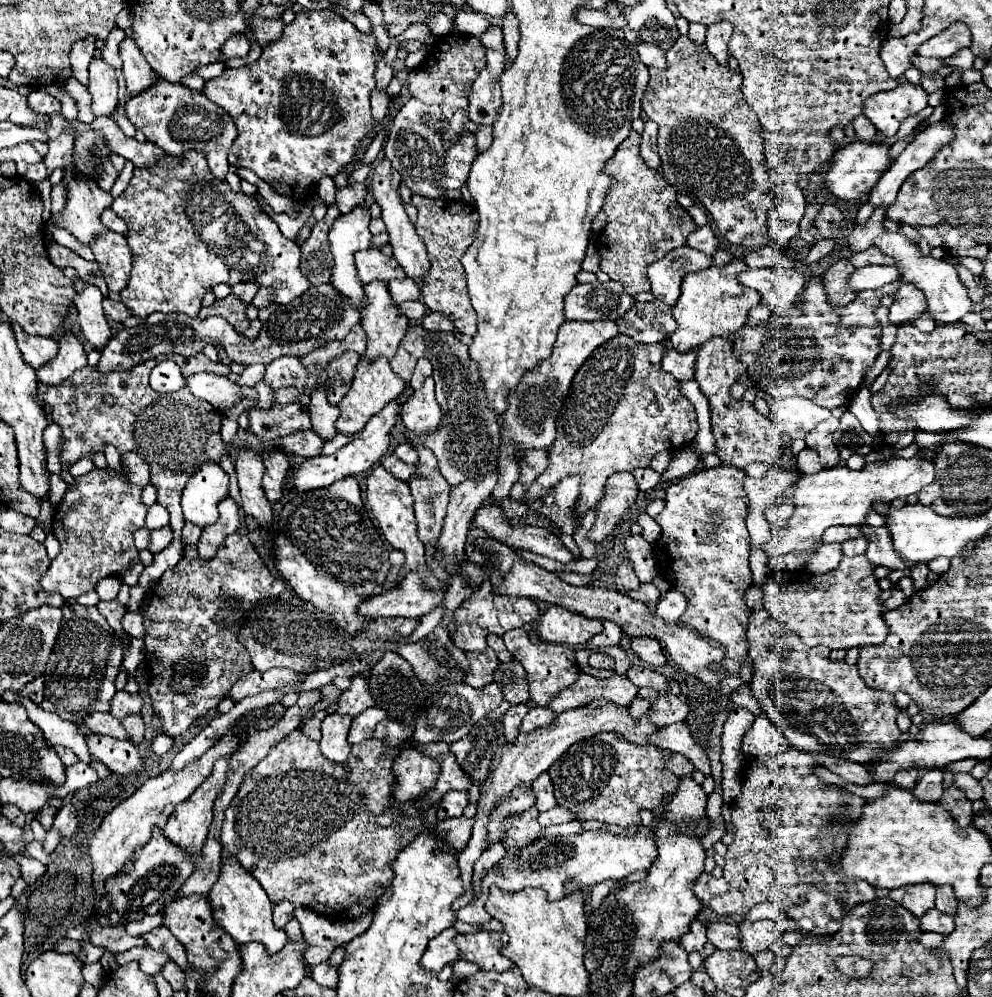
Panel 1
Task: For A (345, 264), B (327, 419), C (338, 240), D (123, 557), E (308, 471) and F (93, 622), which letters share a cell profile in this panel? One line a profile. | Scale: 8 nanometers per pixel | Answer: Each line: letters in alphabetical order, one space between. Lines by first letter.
A C
B
D
E
F

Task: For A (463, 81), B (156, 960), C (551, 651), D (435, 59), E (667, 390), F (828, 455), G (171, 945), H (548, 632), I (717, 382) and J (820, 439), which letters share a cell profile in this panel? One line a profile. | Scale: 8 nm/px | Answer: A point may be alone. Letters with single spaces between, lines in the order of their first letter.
A D
B
C
E
F J
G
H
I

